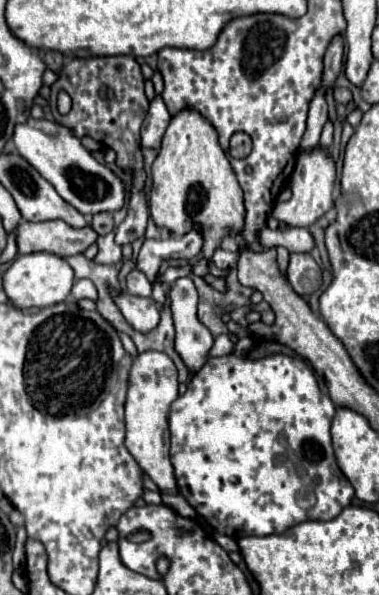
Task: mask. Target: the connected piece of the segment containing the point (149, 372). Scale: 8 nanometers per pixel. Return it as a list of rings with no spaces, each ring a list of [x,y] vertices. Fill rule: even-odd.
[[[145,351],[133,359],[125,401],[125,445],[139,467],[165,493],[177,493],[173,465],[169,461],[169,409],[177,399],[177,387],[177,367],[169,359],[169,355],[161,351]]]

